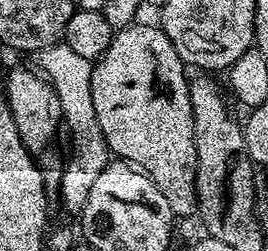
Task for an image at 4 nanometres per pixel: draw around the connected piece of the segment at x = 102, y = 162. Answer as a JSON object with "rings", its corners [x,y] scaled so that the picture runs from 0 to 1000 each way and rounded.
{"rings":[[[239,167],[194,175],[187,191],[157,191],[134,211],[131,239],[142,255],[134,267],[160,291],[220,390],[239,506],[257,506],[272,610],[246,653],[239,641],[235,681],[224,689],[228,797],[243,809],[250,841],[295,853],[310,837],[325,773],[340,773],[340,741],[354,741],[354,709],[369,709],[369,693],[384,693],[392,665],[414,649],[414,610],[384,550],[384,518],[369,518],[369,470],[354,470],[354,402],[340,390],[351,243],[280,215],[280,199],[265,199],[265,183]]]}

